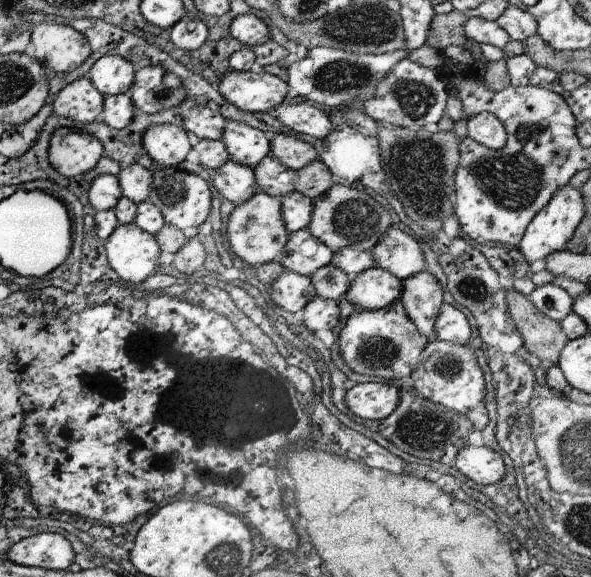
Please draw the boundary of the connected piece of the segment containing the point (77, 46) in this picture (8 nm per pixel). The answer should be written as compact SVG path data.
M66 22L36 24L29 42L35 48L36 60L56 72L72 72L91 53L87 37Z

